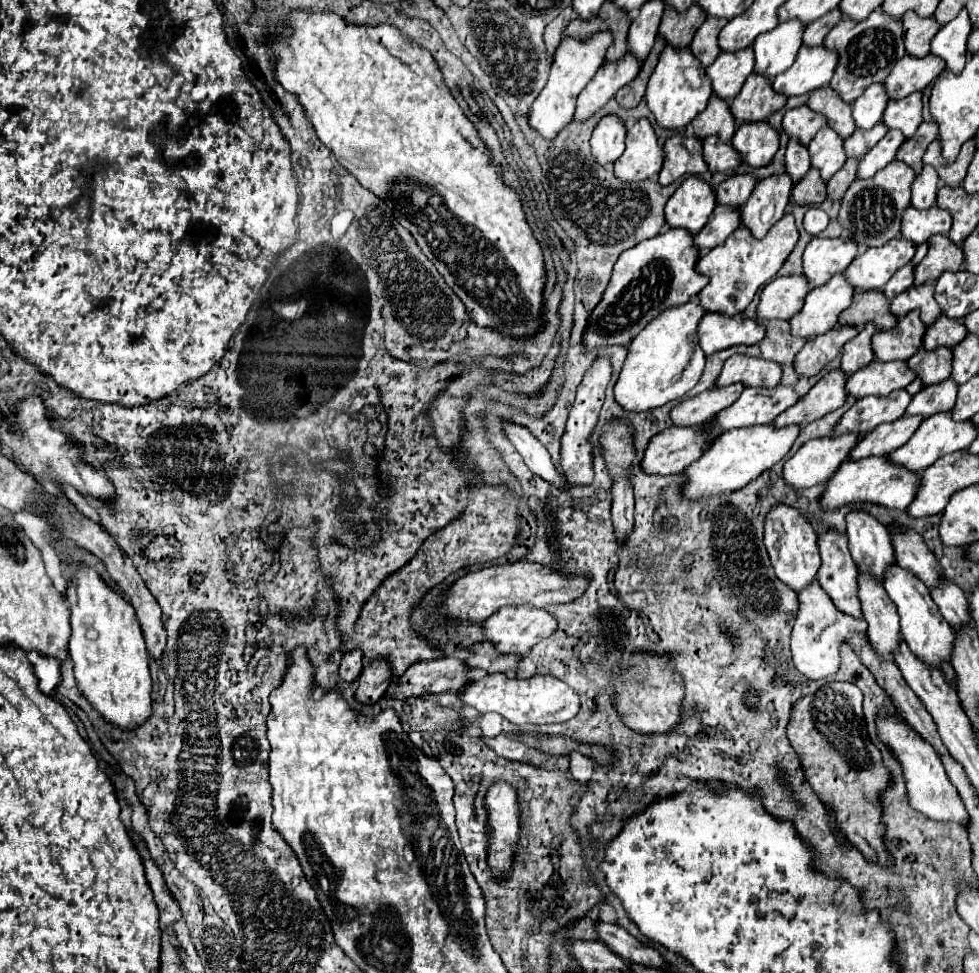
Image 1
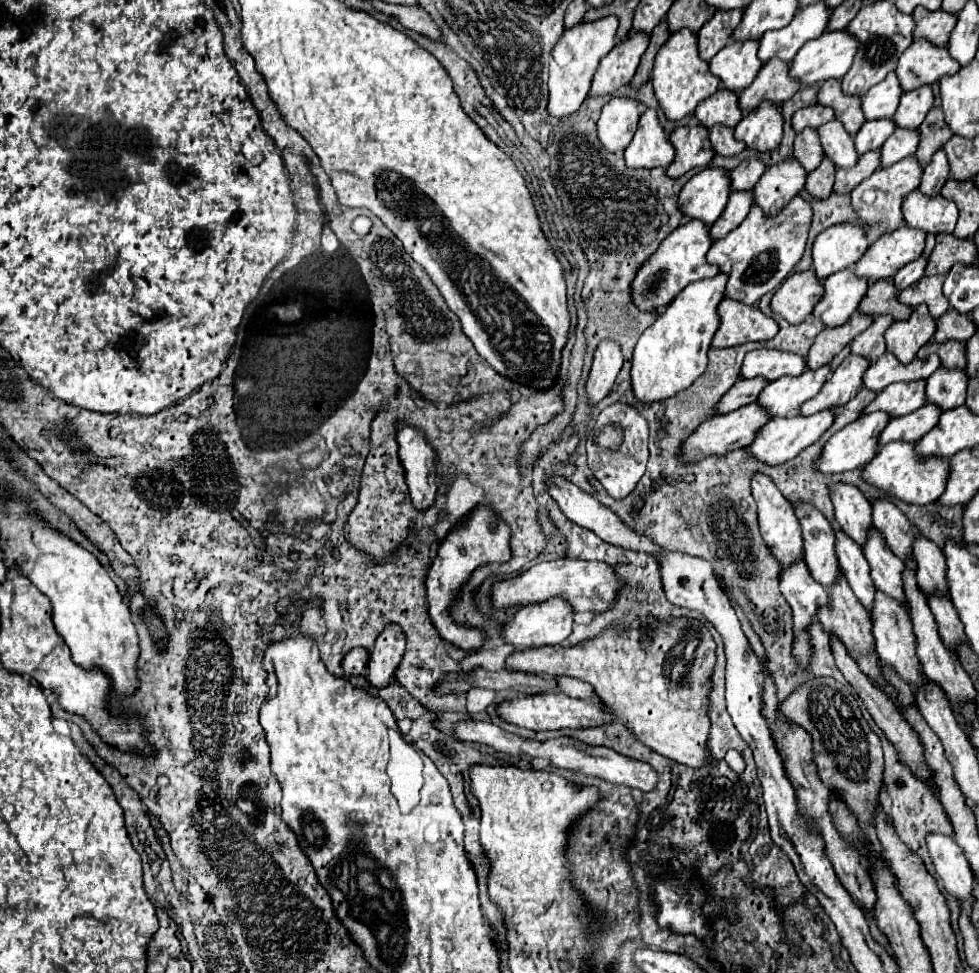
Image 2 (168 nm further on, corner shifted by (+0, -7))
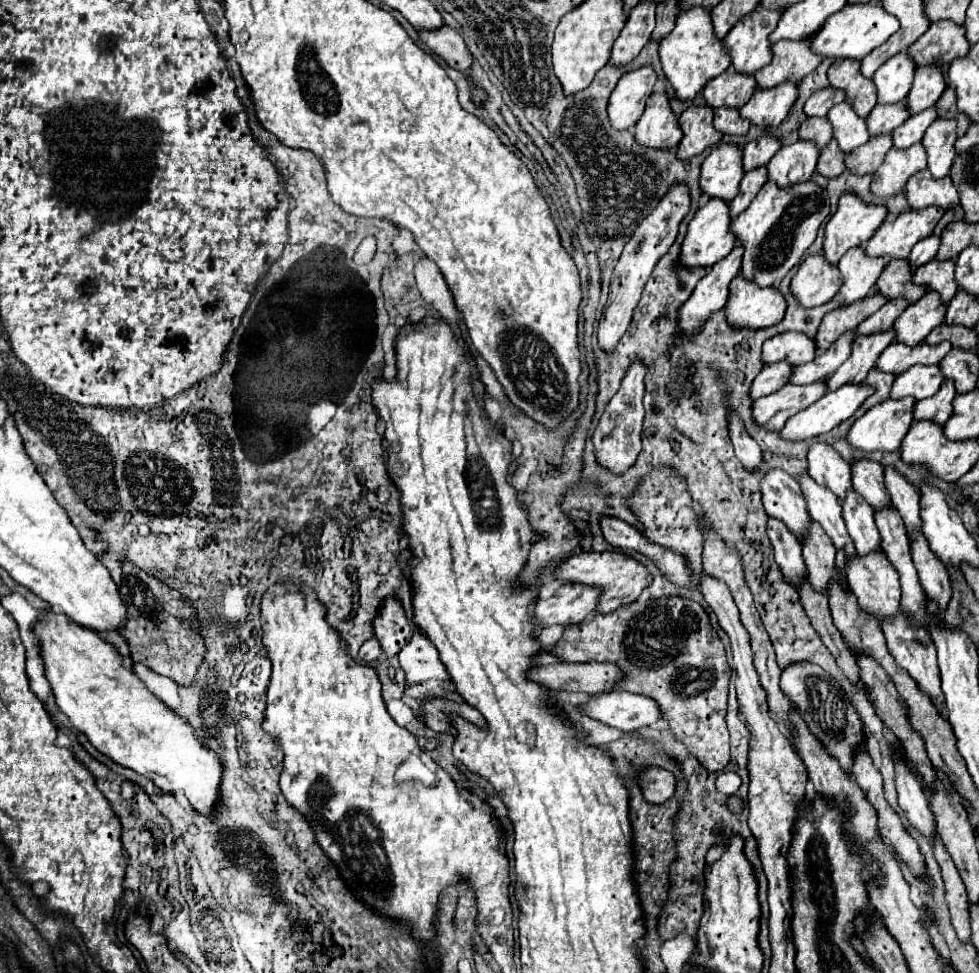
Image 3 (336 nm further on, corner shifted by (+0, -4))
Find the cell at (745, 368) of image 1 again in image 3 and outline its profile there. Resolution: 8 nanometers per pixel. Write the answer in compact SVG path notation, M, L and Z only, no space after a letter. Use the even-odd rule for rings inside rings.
M798 331L780 333L768 339L762 347L762 359L766 359L768 365L782 359L790 361L792 365L804 365L814 357L816 357L816 341Z

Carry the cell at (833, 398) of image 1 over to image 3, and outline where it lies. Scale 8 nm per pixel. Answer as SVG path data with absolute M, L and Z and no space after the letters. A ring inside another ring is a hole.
M894 329L874 335L858 335L852 345L852 355L838 367L832 377L828 377L828 391L836 391L846 383L862 383L868 371L876 365L880 353L894 341L894 337Z

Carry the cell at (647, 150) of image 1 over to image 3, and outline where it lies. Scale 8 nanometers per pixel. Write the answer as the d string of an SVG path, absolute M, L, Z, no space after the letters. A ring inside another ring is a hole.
M664 91L650 95L646 111L636 123L636 139L646 147L658 149L670 149L680 143L682 129Z

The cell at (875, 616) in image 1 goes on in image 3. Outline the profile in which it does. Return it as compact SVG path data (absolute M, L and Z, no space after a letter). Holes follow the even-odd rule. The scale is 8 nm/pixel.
M808 473L800 475L798 483L806 499L810 517L824 527L838 549L846 551L848 559L854 557L854 543L850 543L850 535L846 535L846 525L842 523L842 505L838 497L824 485L818 485Z

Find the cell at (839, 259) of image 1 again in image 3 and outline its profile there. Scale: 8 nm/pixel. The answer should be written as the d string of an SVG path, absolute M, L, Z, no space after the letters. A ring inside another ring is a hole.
M846 191L840 201L838 201L838 209L836 213L830 217L830 221L826 223L826 237L824 237L824 257L836 265L840 261L840 257L850 249L850 247L856 247L856 245L866 245L868 239L874 235L874 231L882 225L882 221L886 219L886 205L870 205L870 203L864 203L856 193L852 191Z

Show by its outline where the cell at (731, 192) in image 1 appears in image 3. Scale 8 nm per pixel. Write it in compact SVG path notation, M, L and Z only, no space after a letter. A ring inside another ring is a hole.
M762 135L762 137L746 143L744 145L744 171L766 165L780 147L782 147L782 141L772 135Z

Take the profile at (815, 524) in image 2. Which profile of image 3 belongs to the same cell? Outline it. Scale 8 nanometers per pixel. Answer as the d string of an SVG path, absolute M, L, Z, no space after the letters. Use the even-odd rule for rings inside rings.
M770 469L760 481L760 491L766 513L782 519L790 531L802 539L802 531L806 531L810 521L810 513L806 511L798 481L782 469Z

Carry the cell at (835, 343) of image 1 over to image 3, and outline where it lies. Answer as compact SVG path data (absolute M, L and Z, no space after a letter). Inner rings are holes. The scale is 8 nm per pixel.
M870 295L856 303L850 303L850 307L838 307L822 319L822 325L816 335L818 351L826 351L844 331L856 329L858 323L862 323L866 317L876 313L888 299L884 295Z

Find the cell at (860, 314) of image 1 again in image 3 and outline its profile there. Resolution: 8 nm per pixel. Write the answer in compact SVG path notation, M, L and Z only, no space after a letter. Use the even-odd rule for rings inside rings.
M892 259L884 267L876 285L878 285L876 291L886 295L888 299L902 297L902 299L908 299L908 303L918 301L926 293L924 285L912 283L912 267L906 259Z

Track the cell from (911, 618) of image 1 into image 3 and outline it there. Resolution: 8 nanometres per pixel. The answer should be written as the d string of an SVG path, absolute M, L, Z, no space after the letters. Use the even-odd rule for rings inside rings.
M852 489L842 501L842 517L858 555L866 555L870 551L880 549L880 535L874 523L874 509Z

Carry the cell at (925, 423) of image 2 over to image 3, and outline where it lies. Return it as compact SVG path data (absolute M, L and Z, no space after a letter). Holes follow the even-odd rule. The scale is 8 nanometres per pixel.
M952 381L944 383L940 387L940 391L928 399L922 399L916 403L916 417L914 421L918 419L930 419L930 421L936 421L936 423L946 423L952 415L952 401L956 397L956 387Z

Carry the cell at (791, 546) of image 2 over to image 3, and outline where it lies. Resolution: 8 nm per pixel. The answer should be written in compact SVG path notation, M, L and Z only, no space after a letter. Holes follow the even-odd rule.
M728 407L728 433L730 433L732 445L734 445L736 457L742 461L742 465L744 465L748 471L760 469L760 465L762 465L760 447L758 447L758 443L748 435L748 431L744 429L744 423L740 421L738 413L736 413L734 409L730 409L730 407Z

